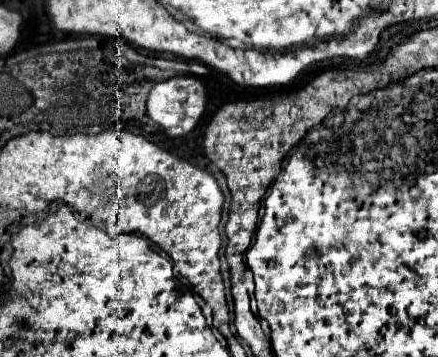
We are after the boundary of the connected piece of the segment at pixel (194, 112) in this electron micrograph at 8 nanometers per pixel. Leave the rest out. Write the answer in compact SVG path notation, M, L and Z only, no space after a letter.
M175 76L165 82L159 82L151 88L147 100L147 114L163 126L170 137L183 136L191 132L205 110L205 84L197 76Z

